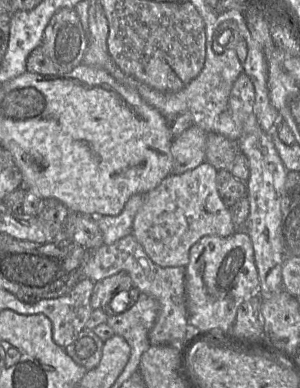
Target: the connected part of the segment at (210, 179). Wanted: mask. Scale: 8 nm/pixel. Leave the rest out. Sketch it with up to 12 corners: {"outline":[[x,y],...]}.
{"outline":[[203,162],[144,196],[132,235],[161,267],[235,232]]}

